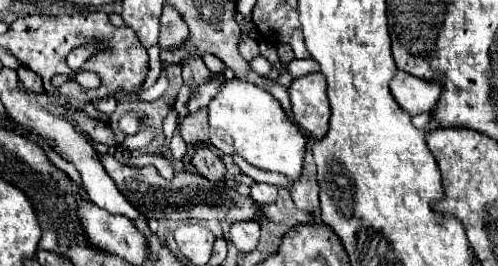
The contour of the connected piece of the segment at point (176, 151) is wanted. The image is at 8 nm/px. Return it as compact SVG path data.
M175 130L175 136L171 138L169 146L171 146L171 158L173 158L173 160L179 160L179 158L183 158L183 156L187 154L187 144L185 144L185 140L177 134L177 130Z

